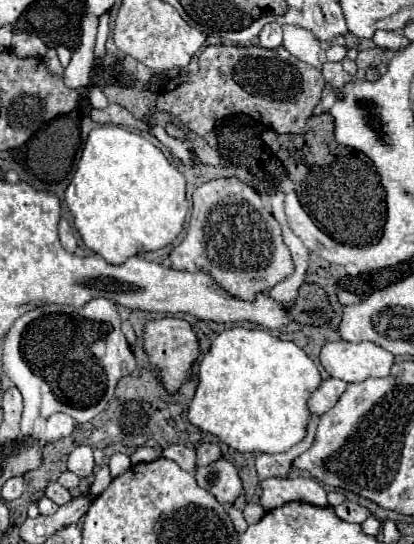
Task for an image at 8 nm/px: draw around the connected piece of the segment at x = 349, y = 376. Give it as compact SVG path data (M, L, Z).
M327 342L319 360L331 378L343 382L363 382L373 376L389 376L395 356L373 342Z

